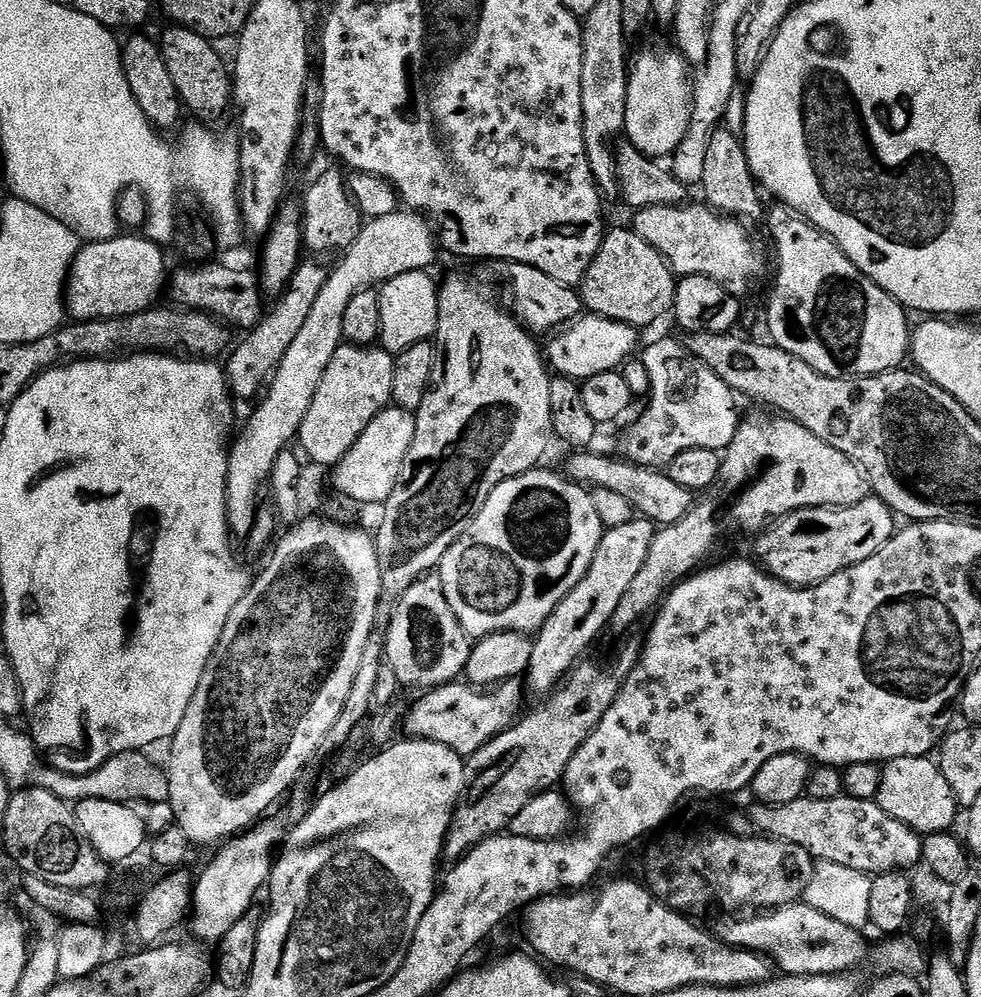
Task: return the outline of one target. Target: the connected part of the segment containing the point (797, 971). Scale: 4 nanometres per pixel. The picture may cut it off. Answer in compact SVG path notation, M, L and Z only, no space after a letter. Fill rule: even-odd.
M803 902L788 904L784 908L774 908L765 911L763 914L748 914L743 918L724 918L724 921L722 921L721 924L717 926L717 928L714 928L714 932L715 935L719 937L719 939L723 940L726 944L732 944L736 948L749 948L752 952L758 952L763 954L765 957L770 958L771 963L775 965L775 967L779 969L781 973L790 976L838 976L841 974L848 974L853 970L856 970L852 968L858 967L859 964L863 962L863 960L866 960L866 952L864 956L864 940L862 937L860 937L863 935L861 935L857 929L851 928L850 926L842 926L842 922L834 922L834 920L829 916L814 910L812 907L810 907L810 905Z

